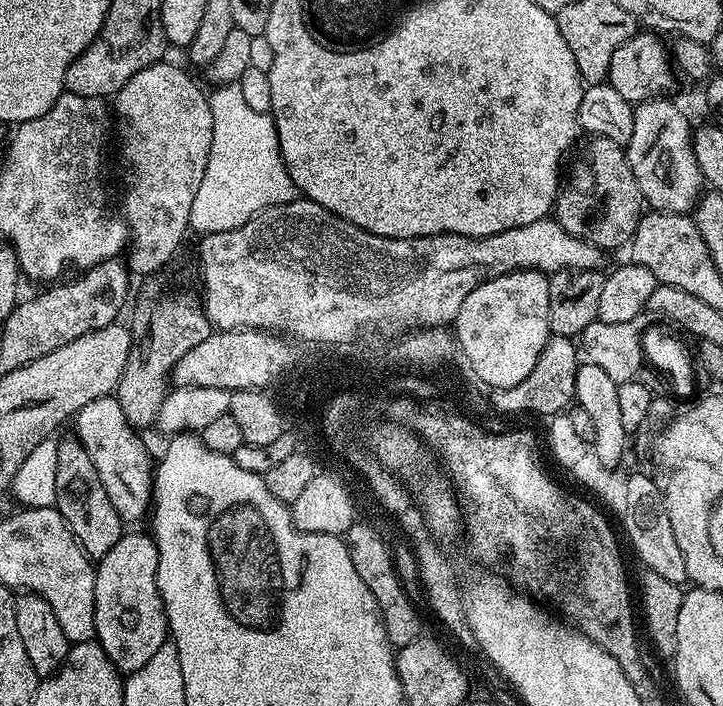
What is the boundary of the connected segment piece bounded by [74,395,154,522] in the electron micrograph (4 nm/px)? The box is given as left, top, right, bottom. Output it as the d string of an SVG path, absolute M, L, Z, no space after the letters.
M115 395L94 398L94 402L86 402L82 410L74 417L76 424L75 439L90 454L94 462L94 470L98 470L98 478L102 478L102 486L106 486L106 494L110 494L110 502L114 502L114 510L118 510L121 521L140 520L149 515L152 502L152 477L154 460L148 457L148 448L139 440L137 429L126 422L126 414L122 414L122 406Z

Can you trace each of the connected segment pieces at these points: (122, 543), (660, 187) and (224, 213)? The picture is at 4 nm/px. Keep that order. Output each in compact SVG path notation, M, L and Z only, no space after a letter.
M125 531L114 546L95 565L96 589L94 590L94 622L96 623L95 639L106 650L110 662L122 674L136 672L151 656L158 651L165 640L169 639L168 619L164 613L164 603L158 590L158 550L156 541L151 535L140 532Z
M668 98L639 101L632 113L634 134L630 134L626 151L630 170L634 170L634 178L638 178L645 205L657 212L691 213L705 187L698 170L698 158L694 158L692 149L693 125L688 125L683 110L678 105L671 104Z
M239 83L226 84L215 89L208 96L208 105L214 118L214 138L210 146L210 158L206 162L206 174L202 174L202 186L194 194L194 206L190 206L190 228L193 233L229 232L240 228L246 222L276 204L288 204L297 199L298 193L280 153L276 137L276 123L267 111L259 112L248 105Z

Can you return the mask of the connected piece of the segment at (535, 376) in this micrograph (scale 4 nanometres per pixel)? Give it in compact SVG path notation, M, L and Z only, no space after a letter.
M549 335L546 346L542 346L542 354L538 354L538 362L534 362L534 370L530 370L530 374L526 374L526 378L522 378L518 386L495 389L490 396L491 405L500 414L502 412L537 412L540 416L555 417L575 401L576 375L581 363L582 356L578 351L577 341L573 337Z

